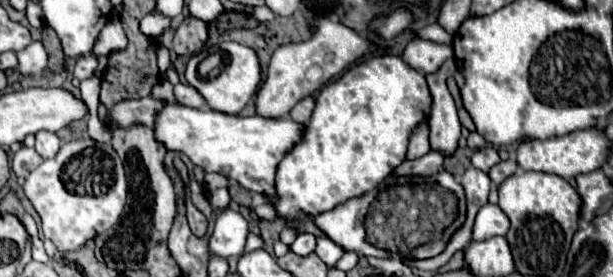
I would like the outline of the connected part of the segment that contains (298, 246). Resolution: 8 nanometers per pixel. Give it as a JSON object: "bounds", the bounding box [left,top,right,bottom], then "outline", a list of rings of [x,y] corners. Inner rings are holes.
{"bounds":[291,234,315,256],"outline":[[[299,234],[291,246],[291,250],[299,256],[307,256],[315,250],[315,236],[313,234]]]}

